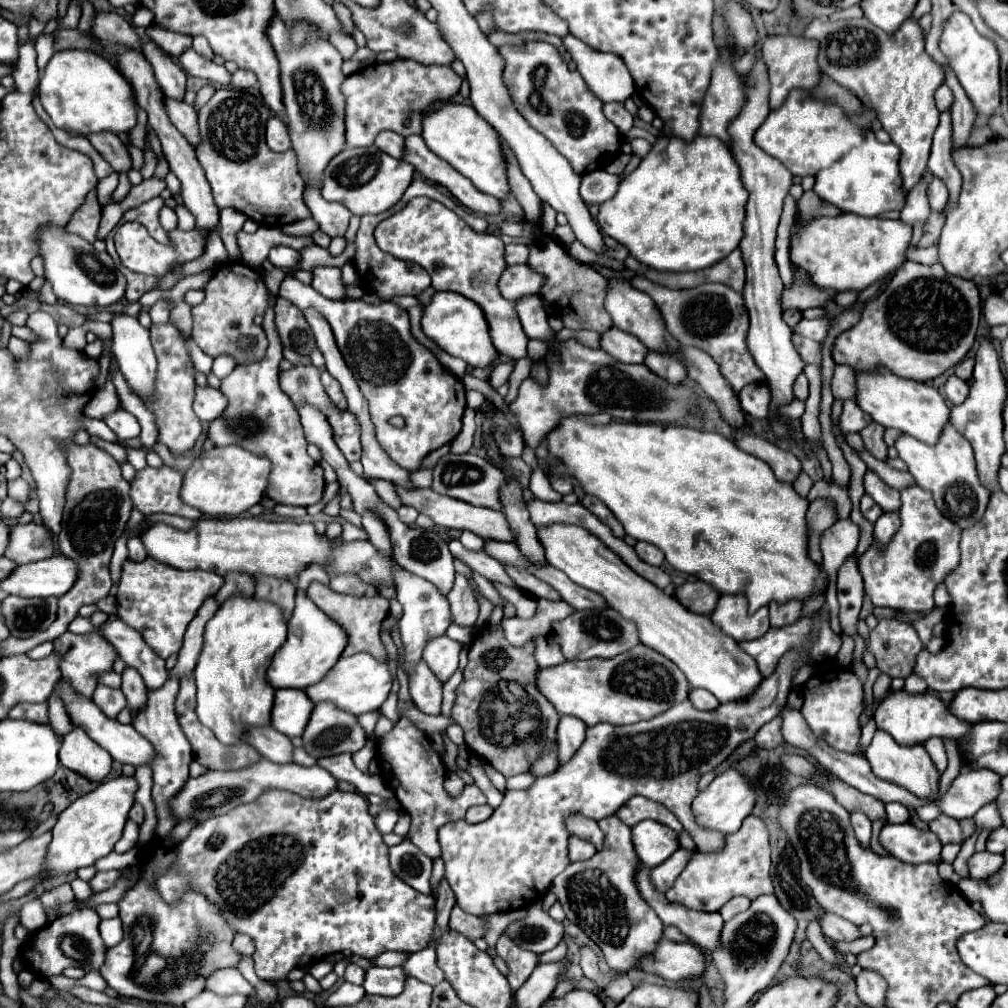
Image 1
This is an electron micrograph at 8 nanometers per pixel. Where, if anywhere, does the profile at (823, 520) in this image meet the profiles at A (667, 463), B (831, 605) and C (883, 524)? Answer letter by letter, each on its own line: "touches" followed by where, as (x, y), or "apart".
A: touches (807, 537)
B: touches (819, 541)
C: apart

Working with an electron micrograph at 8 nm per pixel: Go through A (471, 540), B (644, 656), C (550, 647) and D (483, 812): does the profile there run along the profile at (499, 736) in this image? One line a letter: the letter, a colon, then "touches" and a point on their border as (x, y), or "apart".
A: apart
B: touches (544, 694)
C: touches (534, 654)
D: apart

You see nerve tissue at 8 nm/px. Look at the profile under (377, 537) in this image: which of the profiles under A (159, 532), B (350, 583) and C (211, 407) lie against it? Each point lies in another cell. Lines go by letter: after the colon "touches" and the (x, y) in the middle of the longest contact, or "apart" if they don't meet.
A: touches (378, 548)
B: apart
C: apart

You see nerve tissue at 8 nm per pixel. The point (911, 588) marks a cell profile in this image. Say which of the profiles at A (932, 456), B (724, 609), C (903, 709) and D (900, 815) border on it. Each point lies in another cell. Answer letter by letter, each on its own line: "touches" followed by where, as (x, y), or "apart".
A: touches (937, 507)
B: apart
C: apart
D: apart

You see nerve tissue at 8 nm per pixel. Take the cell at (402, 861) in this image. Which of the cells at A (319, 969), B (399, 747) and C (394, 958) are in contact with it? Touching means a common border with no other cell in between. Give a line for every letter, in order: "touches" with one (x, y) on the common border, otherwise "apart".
A: apart
B: touches (418, 849)
C: apart

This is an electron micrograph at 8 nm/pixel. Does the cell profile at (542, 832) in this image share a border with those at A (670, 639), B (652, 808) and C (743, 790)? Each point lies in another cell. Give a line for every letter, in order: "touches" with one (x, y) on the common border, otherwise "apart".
A: touches (747, 697)
B: touches (658, 803)
C: touches (698, 822)

